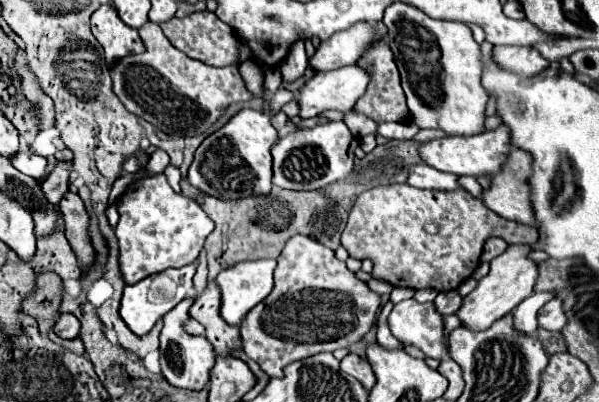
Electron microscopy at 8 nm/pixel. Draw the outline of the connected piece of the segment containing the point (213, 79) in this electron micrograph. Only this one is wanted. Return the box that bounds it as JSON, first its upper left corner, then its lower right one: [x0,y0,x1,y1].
[109,22,251,136]

